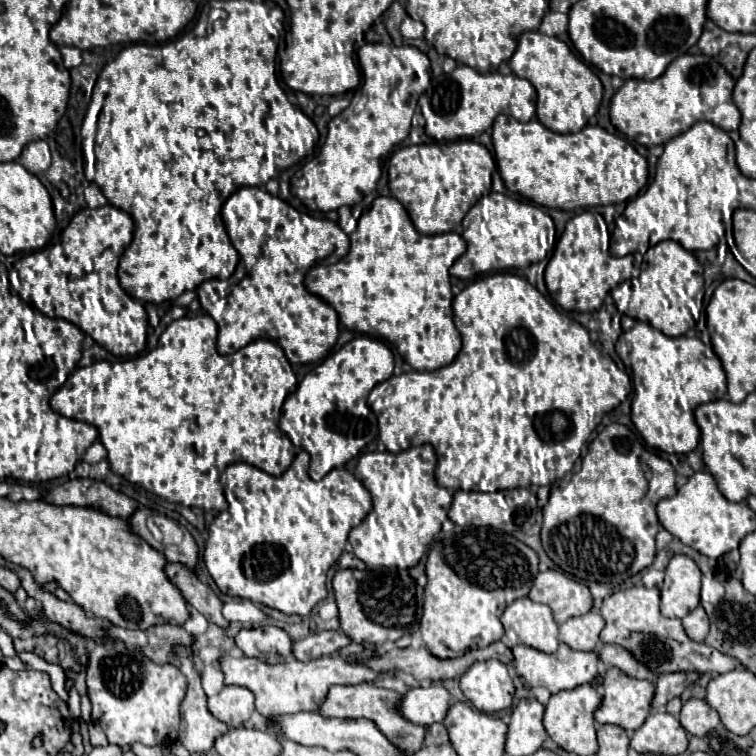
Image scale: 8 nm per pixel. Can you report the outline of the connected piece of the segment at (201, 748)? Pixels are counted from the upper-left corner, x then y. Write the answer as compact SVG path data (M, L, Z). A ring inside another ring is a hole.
M178 646L178 668L188 680L188 692L180 706L180 736L188 752L204 754L214 748L214 740L228 732L228 726L214 718L206 708L206 694L200 686L200 674L192 666L192 652Z

